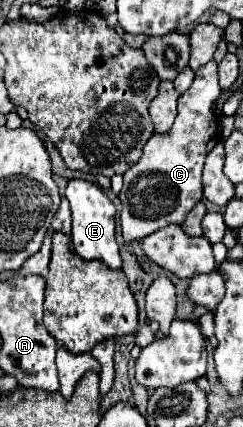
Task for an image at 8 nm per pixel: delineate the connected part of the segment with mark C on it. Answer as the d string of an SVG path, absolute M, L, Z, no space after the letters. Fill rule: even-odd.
M207 63L195 73L195 81L189 91L179 97L179 113L171 131L163 135L153 135L145 143L141 159L123 175L125 183L119 193L123 209L119 219L125 241L141 241L143 237L171 223L181 225L187 213L195 207L195 203L201 201L203 163L209 147L215 147L221 137L215 117L215 101L219 99L219 95L221 89L217 83L217 65Z

